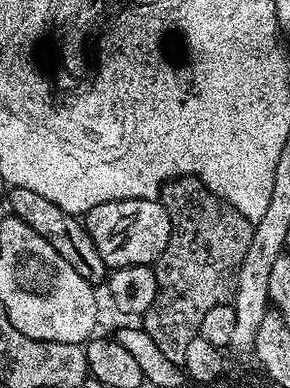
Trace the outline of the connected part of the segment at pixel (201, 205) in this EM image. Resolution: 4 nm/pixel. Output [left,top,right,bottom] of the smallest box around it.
[142,177,254,365]

